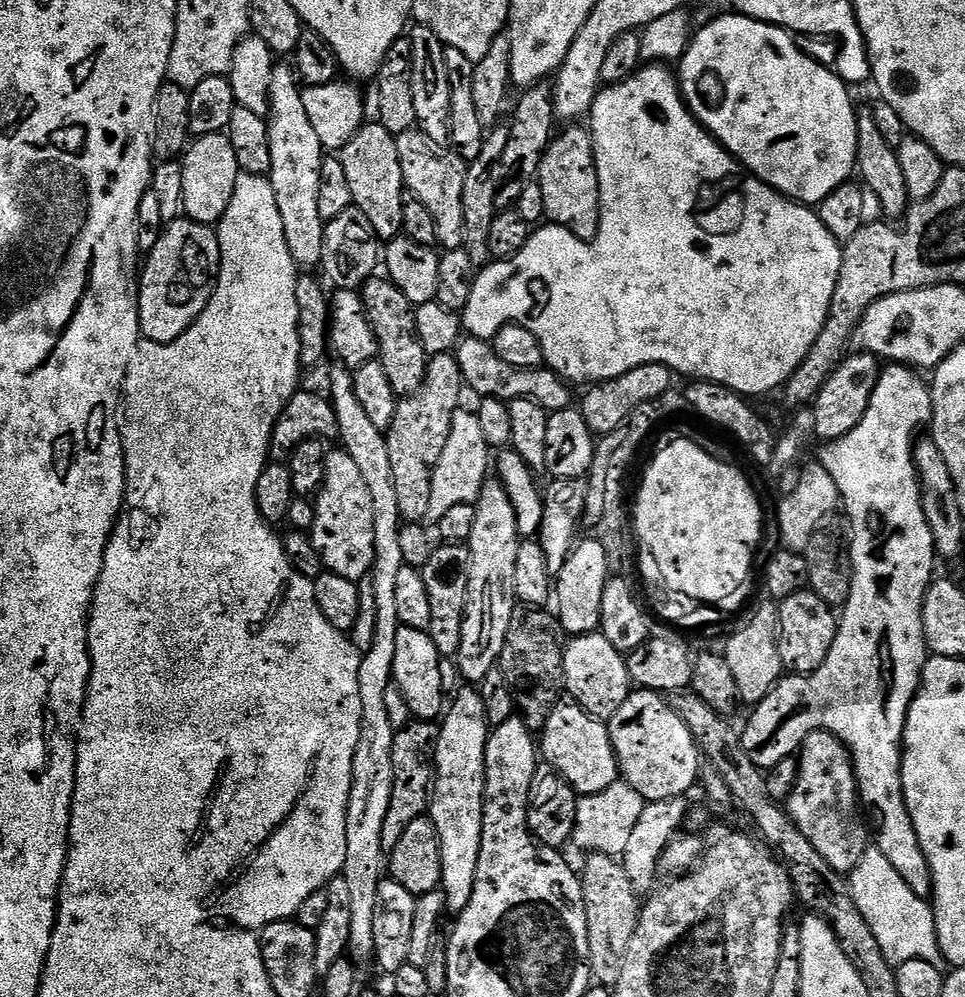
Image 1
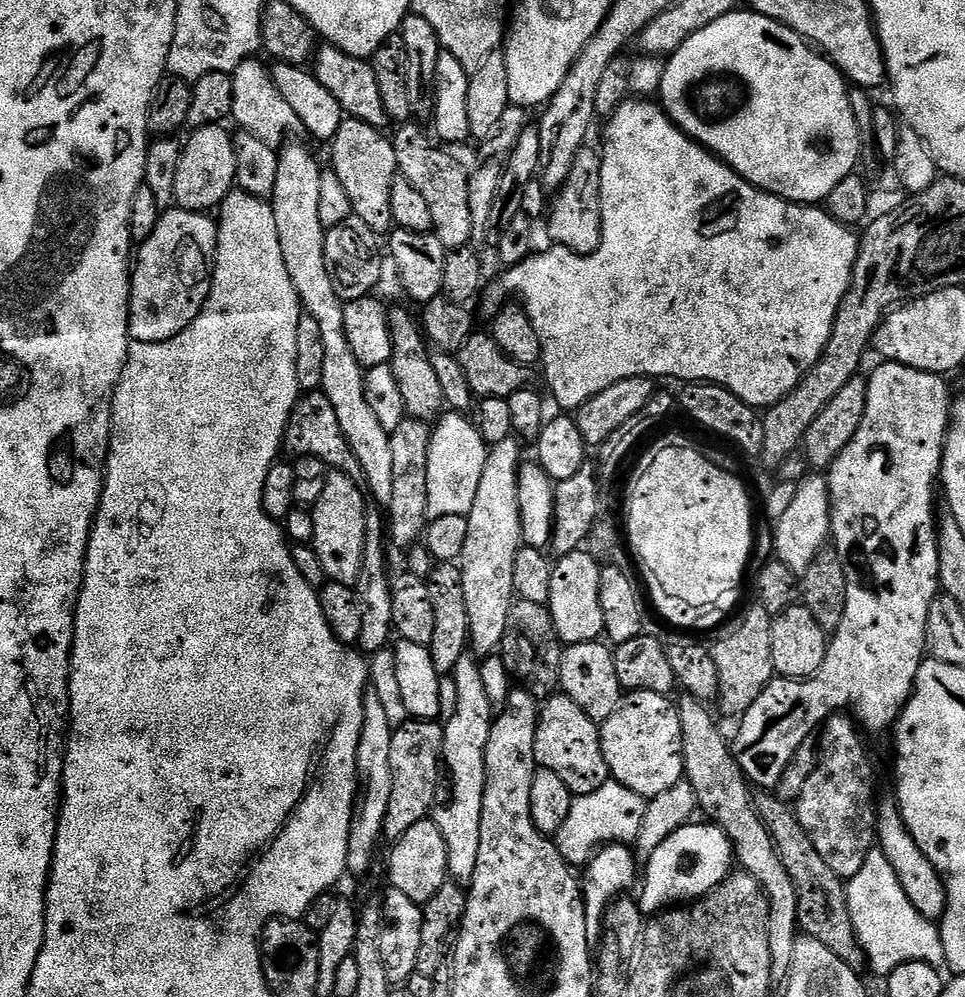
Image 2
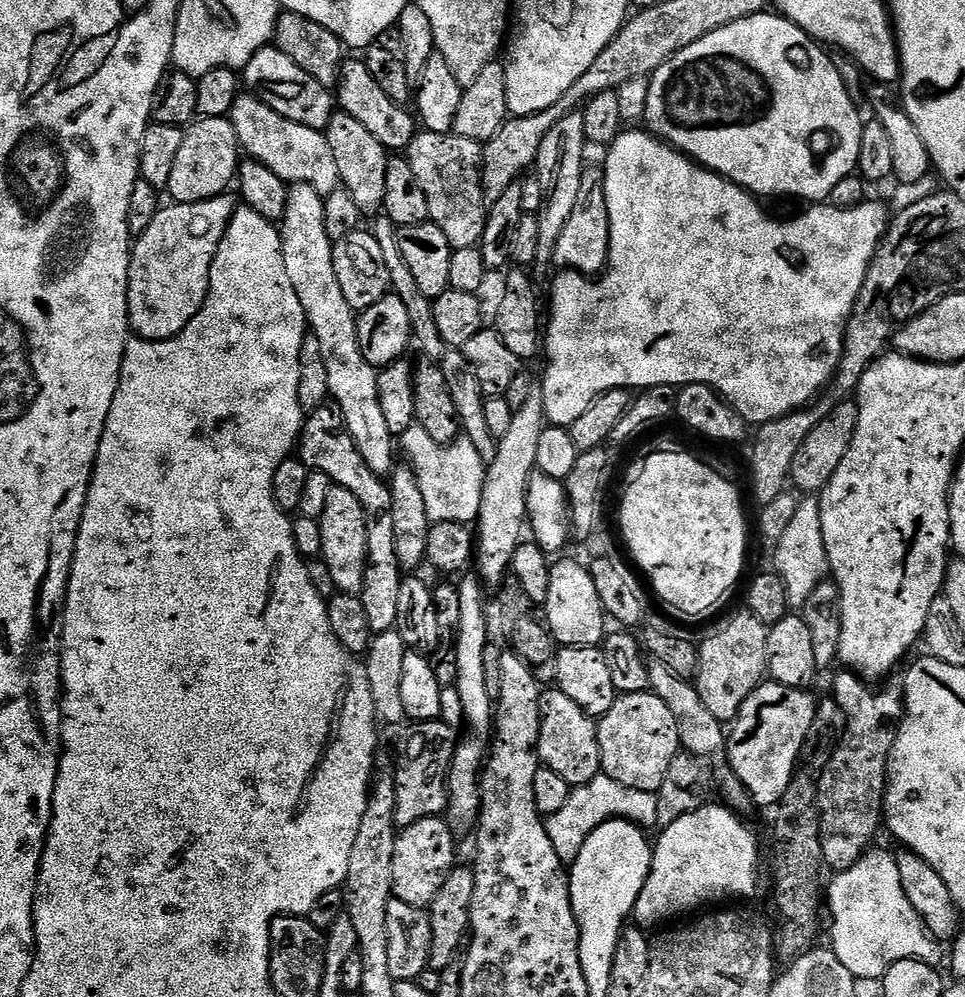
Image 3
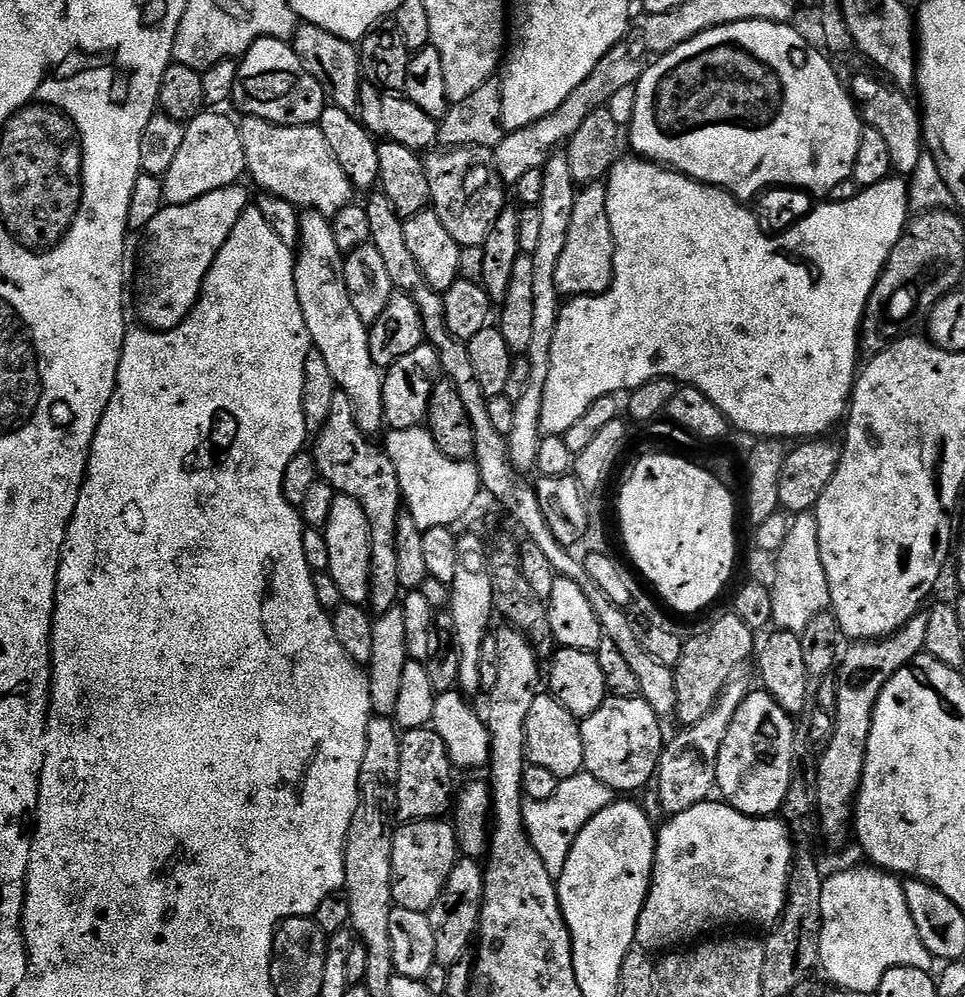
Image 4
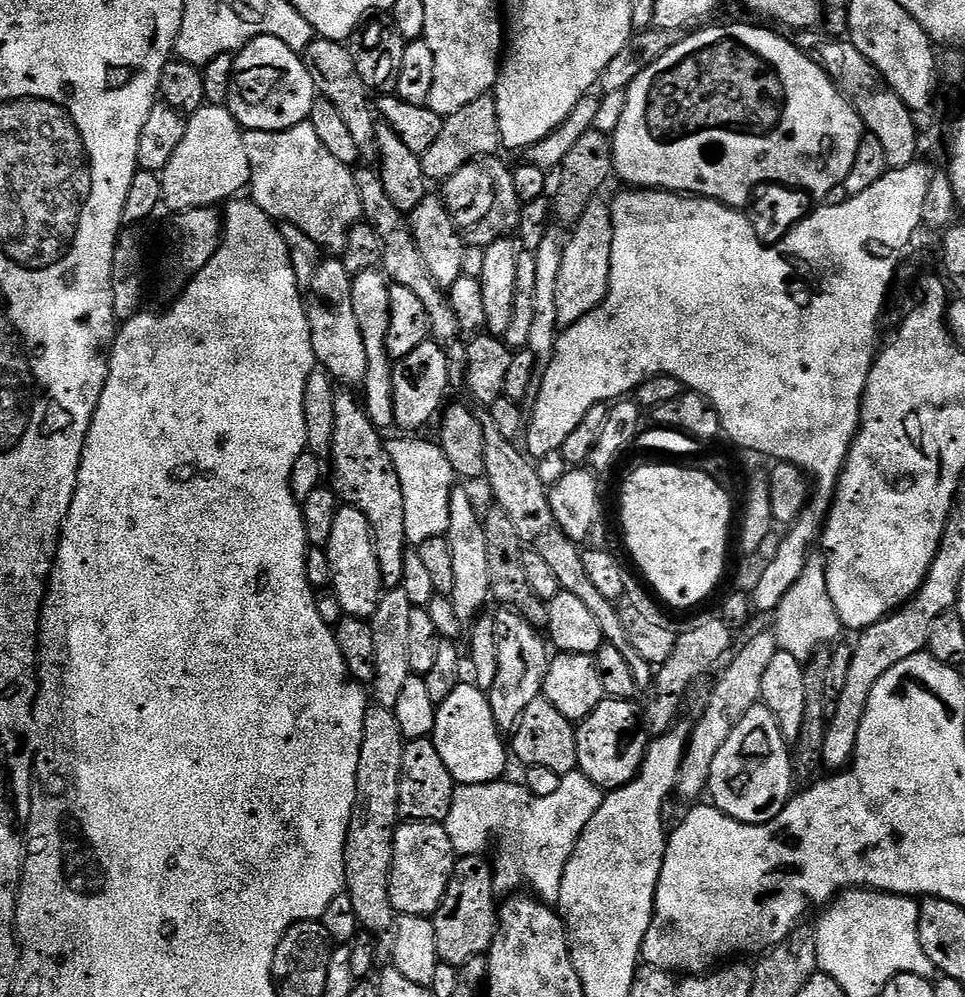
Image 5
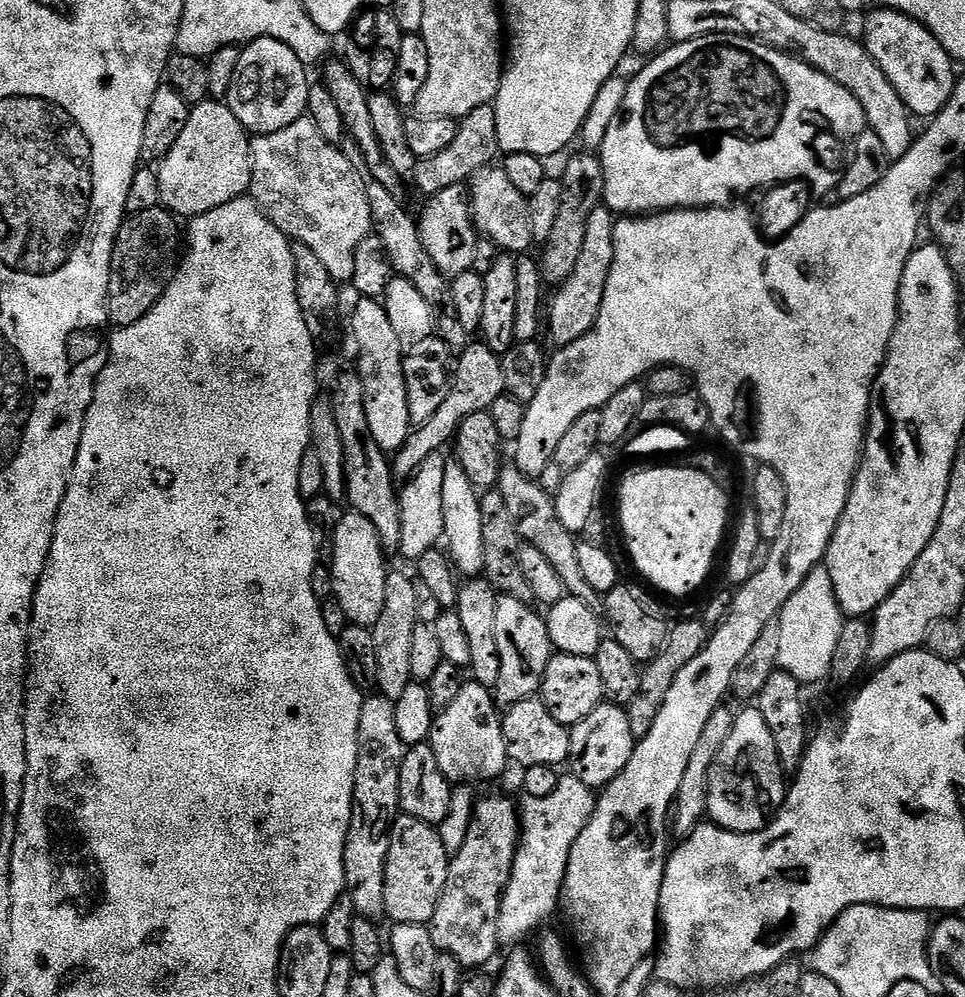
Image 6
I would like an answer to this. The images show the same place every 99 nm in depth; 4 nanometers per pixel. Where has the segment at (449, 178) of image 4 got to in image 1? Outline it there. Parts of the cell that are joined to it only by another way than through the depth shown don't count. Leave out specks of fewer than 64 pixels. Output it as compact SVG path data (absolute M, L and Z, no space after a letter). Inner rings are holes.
M419 128L403 132L396 137L398 162L402 162L405 189L430 210L434 226L438 226L437 245L441 249L463 248L464 219L462 218L462 182L466 182L468 164L451 147L434 142Z

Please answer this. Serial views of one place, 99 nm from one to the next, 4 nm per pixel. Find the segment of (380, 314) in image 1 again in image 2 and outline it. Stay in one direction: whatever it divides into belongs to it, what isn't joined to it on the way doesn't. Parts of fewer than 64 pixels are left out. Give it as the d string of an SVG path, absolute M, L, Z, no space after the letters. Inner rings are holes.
M395 306L388 309L388 321L392 343L390 363L402 393L402 400L406 402L406 413L413 420L435 421L445 411L446 405L442 398L442 386L438 382L438 373L430 363L428 353L430 345L424 335L422 324L415 315L411 316L406 309L395 308Z

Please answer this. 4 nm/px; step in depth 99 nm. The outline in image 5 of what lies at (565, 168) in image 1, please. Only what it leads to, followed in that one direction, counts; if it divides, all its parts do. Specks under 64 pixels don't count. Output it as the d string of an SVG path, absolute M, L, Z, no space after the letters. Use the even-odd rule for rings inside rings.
M597 198L582 210L582 218L571 225L570 235L564 241L562 270L558 270L556 308L561 329L586 318L608 296L612 277L612 247L614 246L614 222L609 201Z

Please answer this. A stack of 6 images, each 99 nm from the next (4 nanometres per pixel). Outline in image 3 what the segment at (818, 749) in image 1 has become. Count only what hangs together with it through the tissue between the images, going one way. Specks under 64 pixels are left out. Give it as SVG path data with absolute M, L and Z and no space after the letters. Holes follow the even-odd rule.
M840 670L840 673L836 676L836 681L832 684L832 692L836 695L836 704L844 711L844 716L848 721L845 722L844 737L840 740L840 745L832 752L832 757L828 760L828 765L824 768L824 773L819 773L816 781L816 789L818 790L818 802L816 803L816 809L820 811L820 841L822 842L822 854L824 855L825 865L833 873L844 872L850 866L854 866L854 862L858 862L860 857L865 852L869 851L872 839L876 836L876 831L882 828L882 817L884 814L884 788L888 784L888 755L890 750L894 746L896 741L896 729L901 720L904 718L904 686L903 683L896 682L896 684L888 684L881 692L875 692L871 688L869 681L865 677L851 671L851 670Z

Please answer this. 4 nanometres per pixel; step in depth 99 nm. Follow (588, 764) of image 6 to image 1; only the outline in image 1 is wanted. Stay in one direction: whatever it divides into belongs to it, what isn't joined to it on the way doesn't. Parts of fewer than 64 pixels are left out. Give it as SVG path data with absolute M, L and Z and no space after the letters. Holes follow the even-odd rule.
M647 690L629 692L626 702L618 706L607 725L623 779L638 790L645 801L684 798L695 784L697 787L702 776L702 753L684 719L668 705L661 693Z

